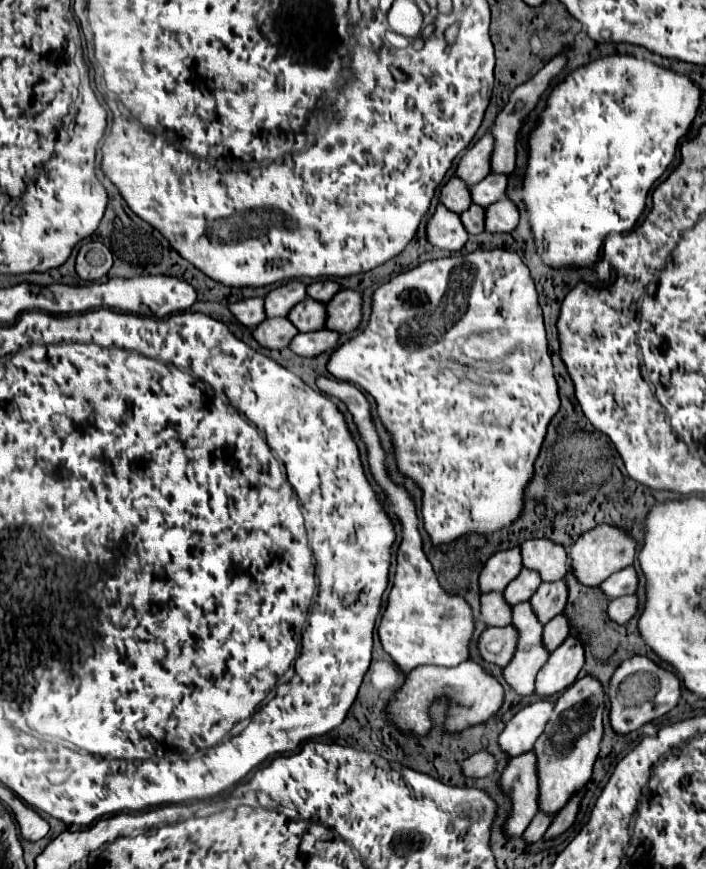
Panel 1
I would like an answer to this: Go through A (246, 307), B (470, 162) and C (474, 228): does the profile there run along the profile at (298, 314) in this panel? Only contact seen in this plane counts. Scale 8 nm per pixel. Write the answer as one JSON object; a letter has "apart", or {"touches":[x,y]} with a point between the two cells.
{"A":"apart","B":"apart","C":"apart"}

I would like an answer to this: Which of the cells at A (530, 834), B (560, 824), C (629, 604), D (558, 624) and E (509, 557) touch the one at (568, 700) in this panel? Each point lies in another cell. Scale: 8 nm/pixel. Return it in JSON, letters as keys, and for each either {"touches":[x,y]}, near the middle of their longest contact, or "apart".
{"A":{"touches":[547,813]},"B":{"touches":[570,797]},"C":"apart","D":"apart","E":"apart"}

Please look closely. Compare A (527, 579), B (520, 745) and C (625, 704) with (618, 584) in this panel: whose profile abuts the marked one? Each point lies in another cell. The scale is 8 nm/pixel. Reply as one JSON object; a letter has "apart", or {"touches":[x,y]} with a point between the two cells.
{"A":"apart","B":"apart","C":"apart"}

